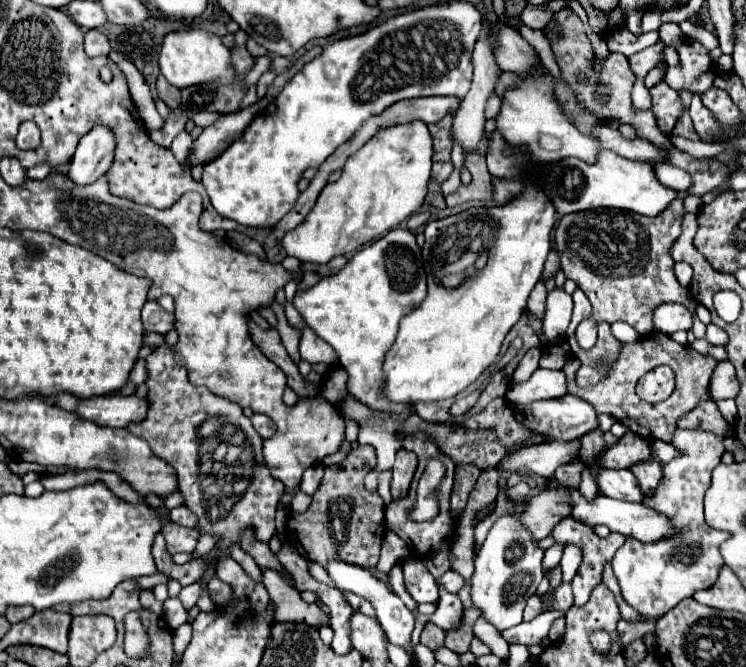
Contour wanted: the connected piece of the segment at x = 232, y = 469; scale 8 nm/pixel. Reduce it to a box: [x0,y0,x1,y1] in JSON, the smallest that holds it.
[128,345,284,547]

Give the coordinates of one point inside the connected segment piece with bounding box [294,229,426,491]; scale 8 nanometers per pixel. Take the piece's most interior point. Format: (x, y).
(357, 311)

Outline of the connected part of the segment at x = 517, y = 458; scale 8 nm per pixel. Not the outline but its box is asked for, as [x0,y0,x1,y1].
[500,441,580,477]

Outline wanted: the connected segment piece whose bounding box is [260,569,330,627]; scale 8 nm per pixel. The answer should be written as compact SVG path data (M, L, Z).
M260 569L262 583L268 589L272 601L276 603L276 621L298 621L312 627L324 627L328 623L326 611L322 611L316 603L308 605L300 599L300 593L294 591L276 569Z

